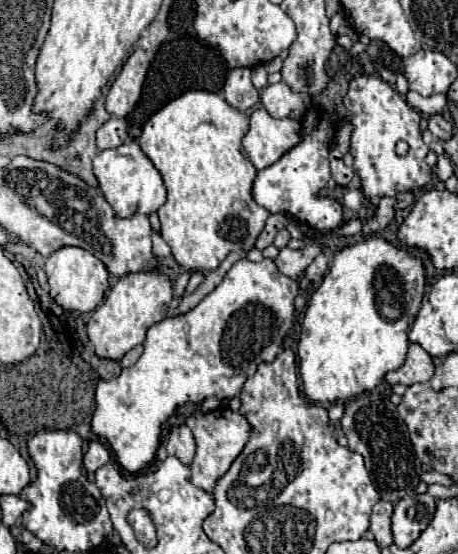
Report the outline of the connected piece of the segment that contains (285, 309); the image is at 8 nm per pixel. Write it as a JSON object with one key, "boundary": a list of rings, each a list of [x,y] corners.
{"boundary":[[[240,259],[232,271],[226,273],[224,281],[206,295],[192,311],[180,317],[166,317],[148,329],[142,357],[116,379],[102,381],[96,387],[96,411],[92,417],[92,431],[106,437],[114,449],[120,465],[128,473],[142,471],[154,461],[156,449],[162,437],[162,425],[174,415],[178,405],[202,403],[208,397],[224,399],[238,397],[244,381],[256,373],[262,361],[272,361],[284,345],[286,335],[294,325],[294,297],[298,295],[298,283],[282,275],[272,259],[252,263]]]}

